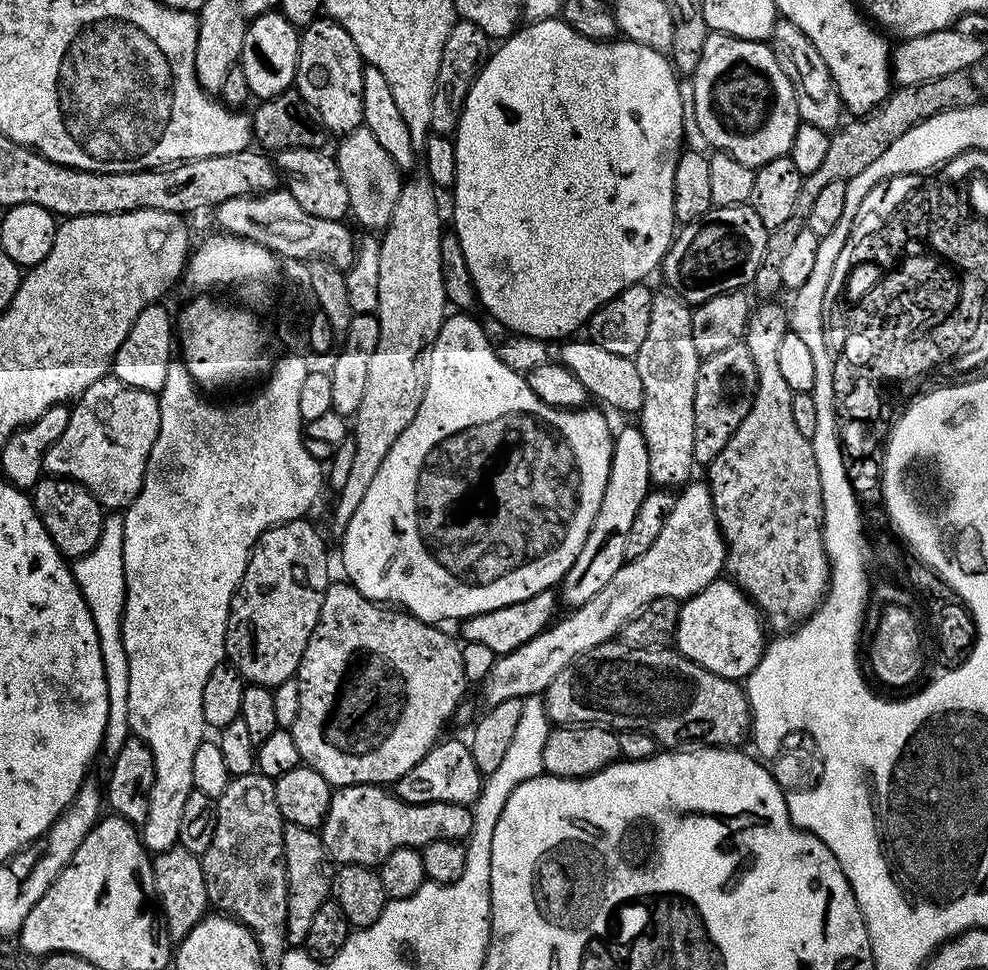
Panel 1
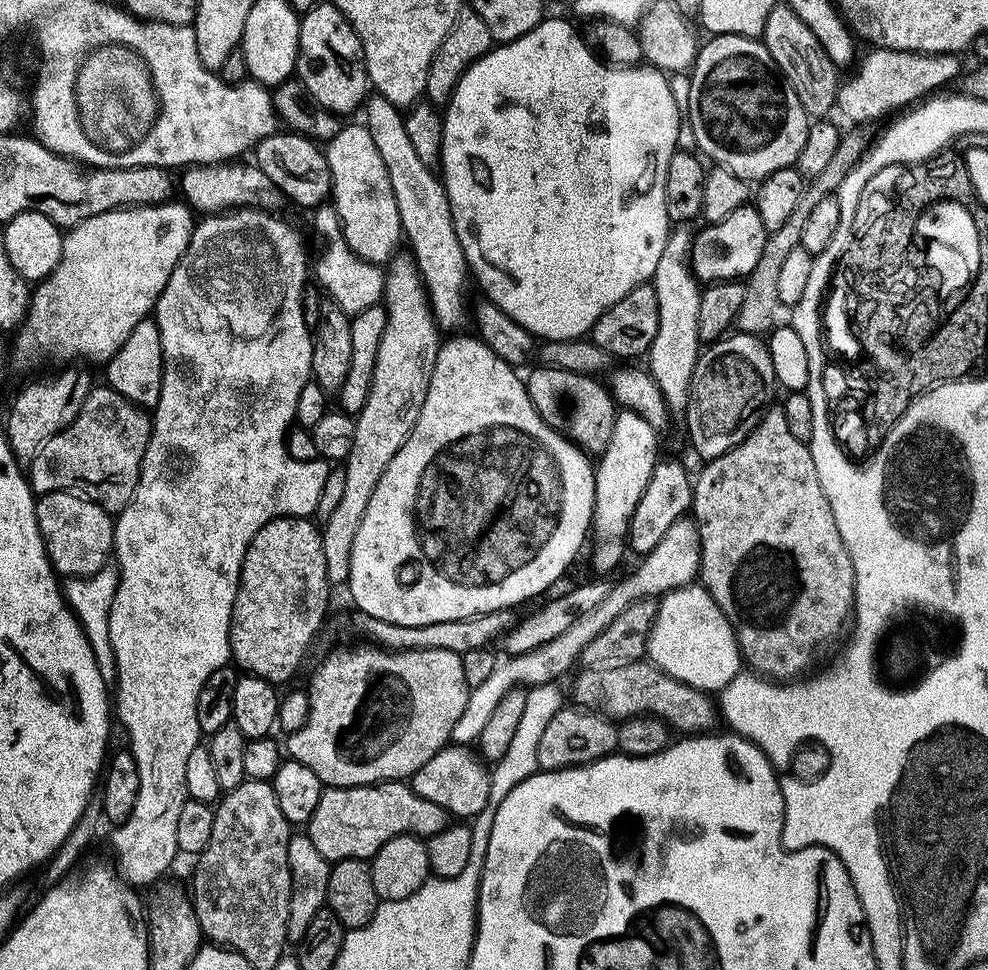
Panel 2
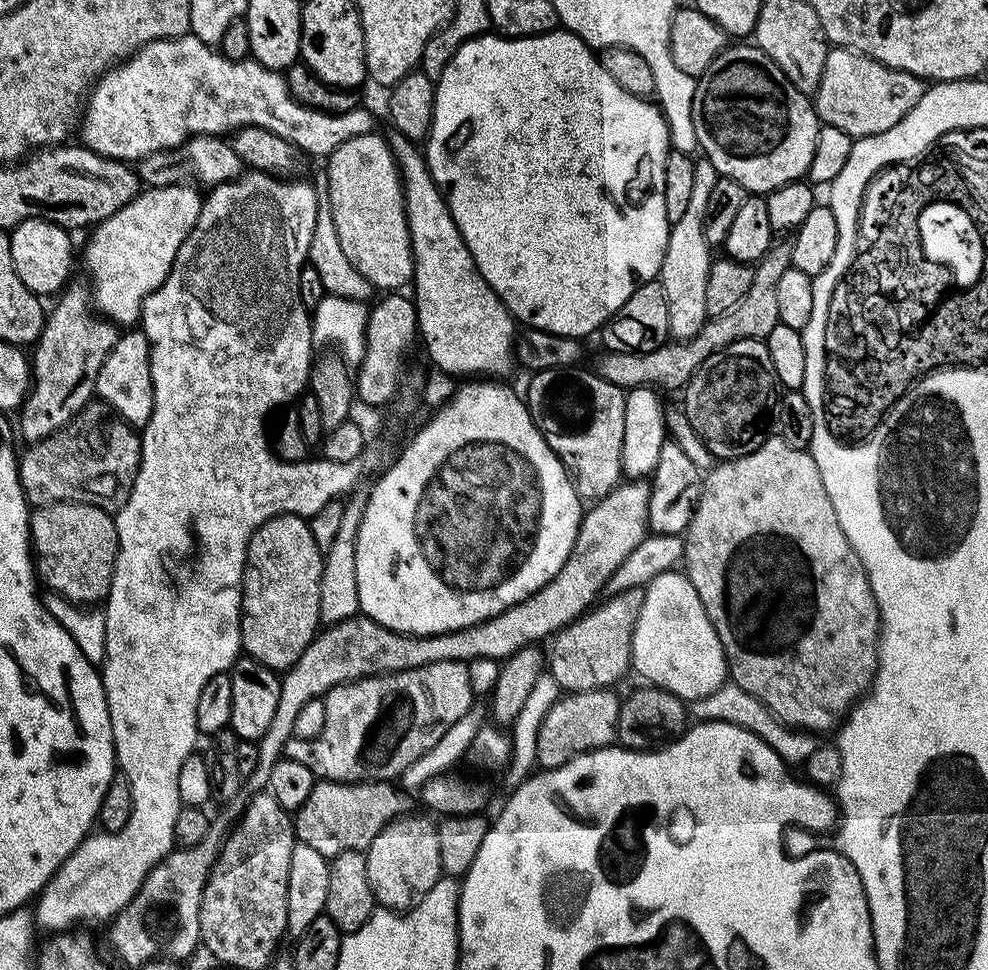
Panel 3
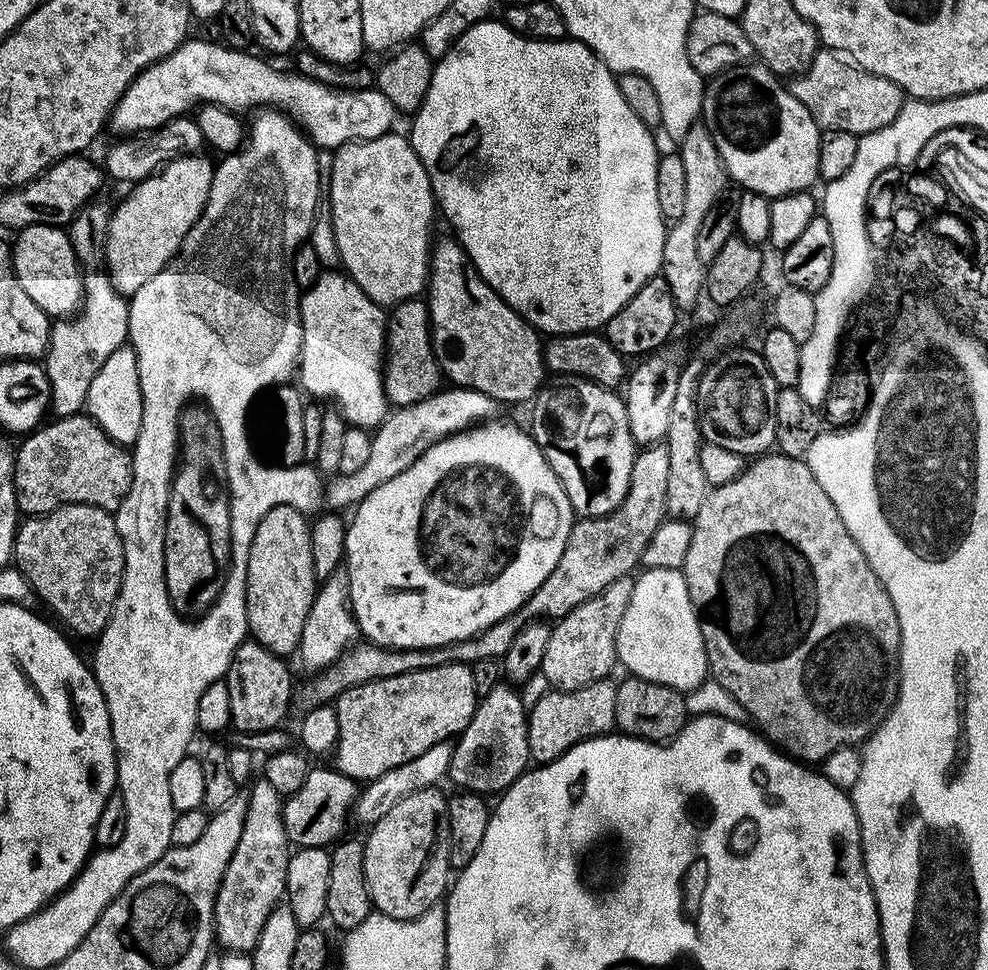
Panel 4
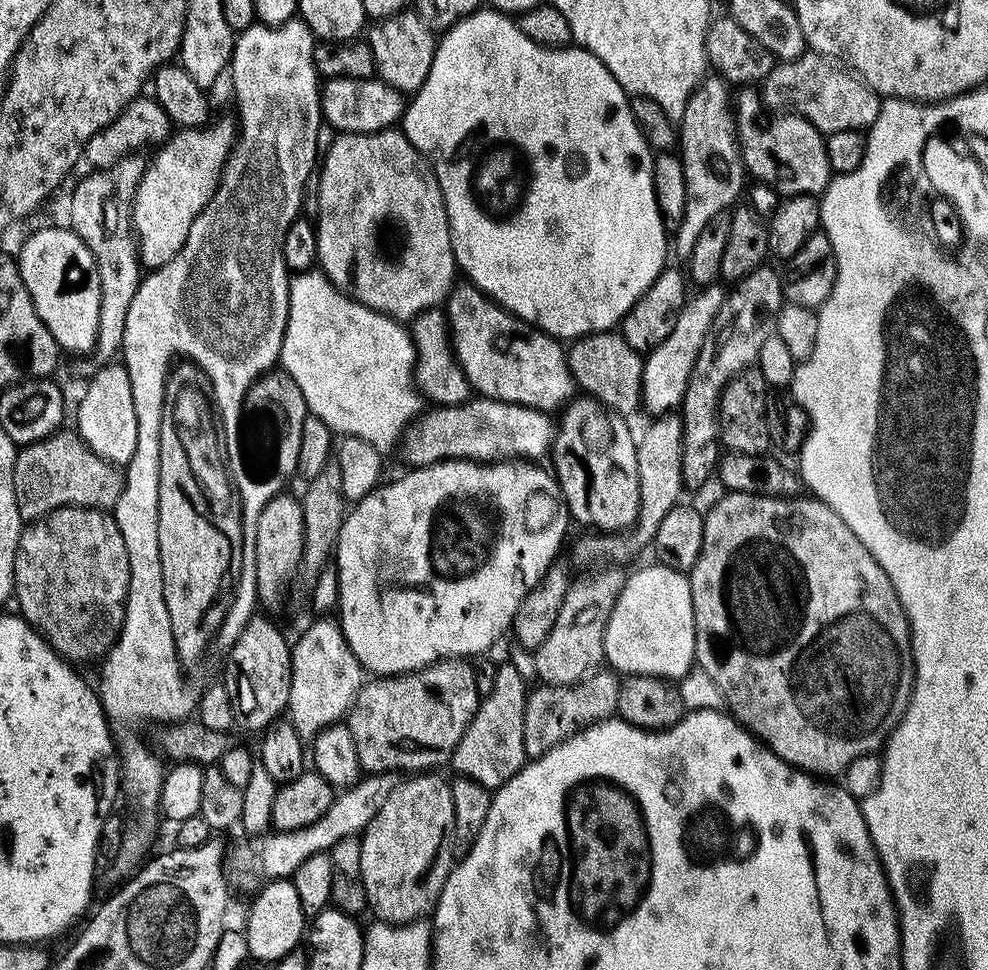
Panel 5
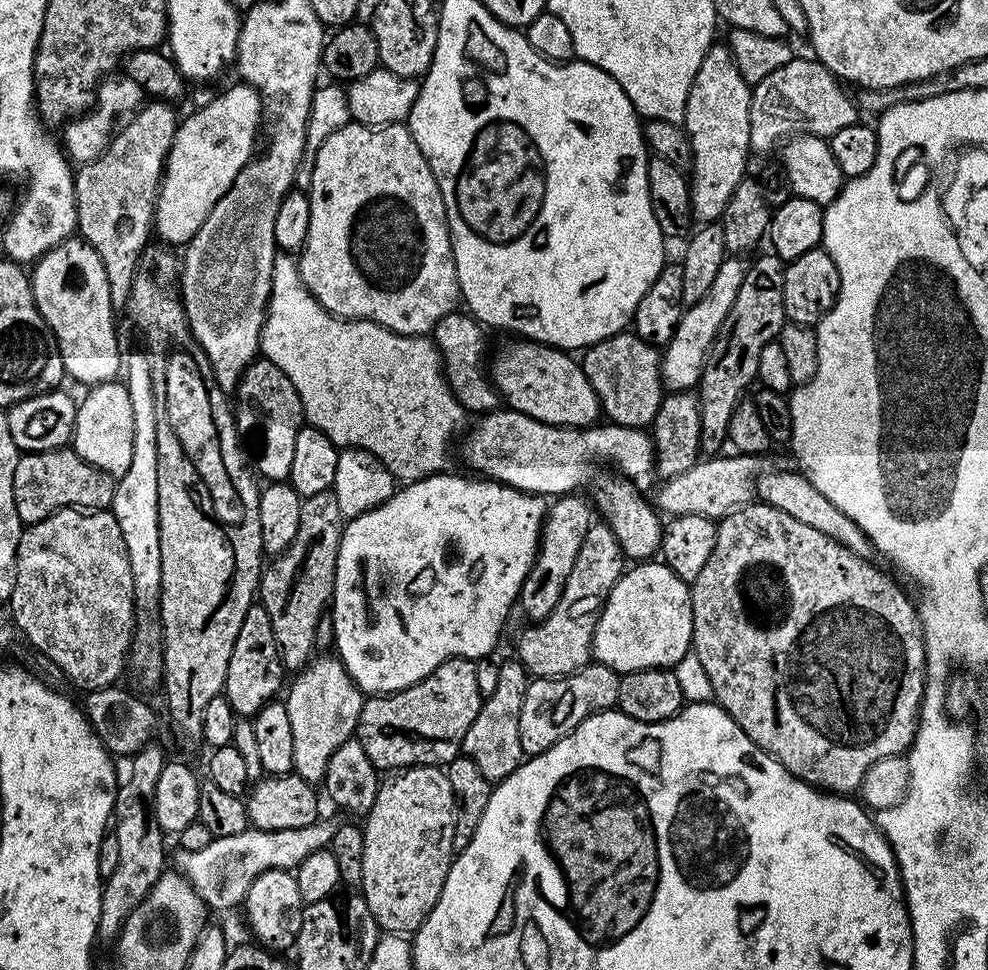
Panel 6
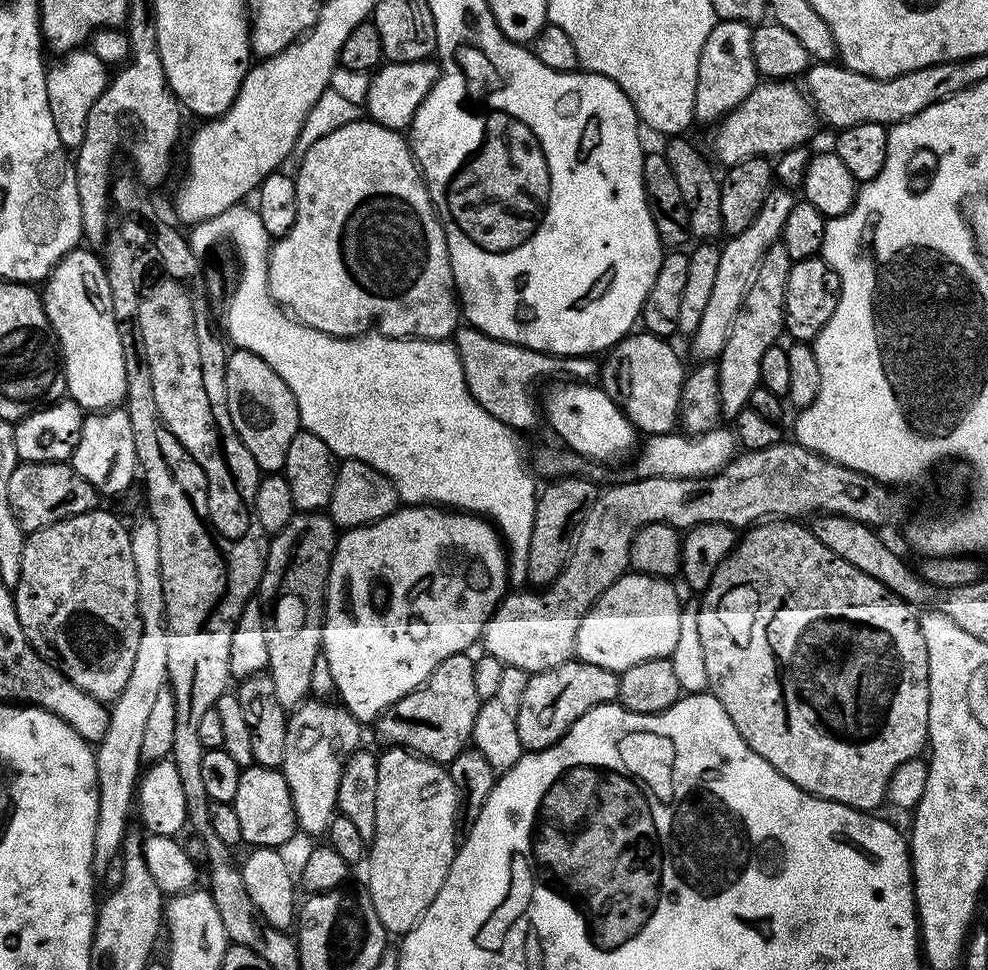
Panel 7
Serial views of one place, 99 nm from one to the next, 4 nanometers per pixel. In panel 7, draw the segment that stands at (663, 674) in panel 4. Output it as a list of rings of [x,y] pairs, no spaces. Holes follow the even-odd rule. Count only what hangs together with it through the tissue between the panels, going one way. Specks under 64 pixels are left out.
[[[629,571],[619,576],[582,618],[578,626],[576,656],[617,674],[650,658],[671,657],[674,646],[678,646],[681,611],[682,604],[676,601],[672,582]]]

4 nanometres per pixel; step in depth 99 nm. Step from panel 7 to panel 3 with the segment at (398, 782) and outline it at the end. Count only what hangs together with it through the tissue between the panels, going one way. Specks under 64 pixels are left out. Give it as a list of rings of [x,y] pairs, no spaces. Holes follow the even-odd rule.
[[[416,815],[391,820],[366,849],[366,878],[370,878],[370,890],[381,909],[413,908],[442,879],[437,821]]]

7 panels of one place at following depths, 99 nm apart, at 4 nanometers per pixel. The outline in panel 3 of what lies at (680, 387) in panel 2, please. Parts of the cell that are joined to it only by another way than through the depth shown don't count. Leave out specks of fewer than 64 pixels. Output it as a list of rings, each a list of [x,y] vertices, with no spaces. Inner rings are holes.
[[[696,160],[694,186],[688,209],[684,211],[683,217],[668,229],[666,254],[662,258],[658,279],[662,290],[666,290],[666,306],[670,306],[670,336],[676,342],[696,336],[698,330],[702,330],[705,320],[709,319],[706,310],[706,278],[710,278],[714,253],[702,234],[702,218],[706,214],[706,201],[710,199],[710,190],[714,190],[717,179],[714,166],[709,160]]]

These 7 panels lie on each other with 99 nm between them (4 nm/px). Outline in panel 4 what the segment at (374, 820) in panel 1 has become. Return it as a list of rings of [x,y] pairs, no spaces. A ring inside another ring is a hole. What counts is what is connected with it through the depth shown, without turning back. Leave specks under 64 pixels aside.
[[[309,767],[302,790],[287,797],[284,802],[284,825],[289,841],[296,848],[328,848],[337,843],[345,835],[344,823],[350,820],[357,795],[357,781],[343,776],[335,767]]]

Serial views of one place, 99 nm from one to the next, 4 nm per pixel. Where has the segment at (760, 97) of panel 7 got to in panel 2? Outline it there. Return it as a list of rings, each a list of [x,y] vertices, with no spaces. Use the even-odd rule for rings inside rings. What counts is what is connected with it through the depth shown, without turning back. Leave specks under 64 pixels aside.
[[[872,48],[865,54],[864,61],[862,60],[863,56],[855,65],[856,73],[848,81],[844,80],[836,91],[835,111],[841,112],[852,123],[849,124],[852,126],[872,124],[875,120],[882,119],[883,116],[891,117],[909,106],[947,89],[944,87],[956,75],[958,75],[957,77],[961,75],[961,57],[947,52],[932,55],[926,52]]]

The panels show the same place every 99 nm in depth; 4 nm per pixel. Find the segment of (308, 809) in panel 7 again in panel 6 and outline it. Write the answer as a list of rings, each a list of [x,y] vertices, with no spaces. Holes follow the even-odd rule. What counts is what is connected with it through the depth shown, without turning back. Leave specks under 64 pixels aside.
[[[320,654],[309,660],[291,677],[287,692],[283,703],[290,714],[294,772],[316,786],[324,779],[330,754],[334,754],[342,742],[355,737],[366,696],[350,678],[342,661],[332,654]]]

